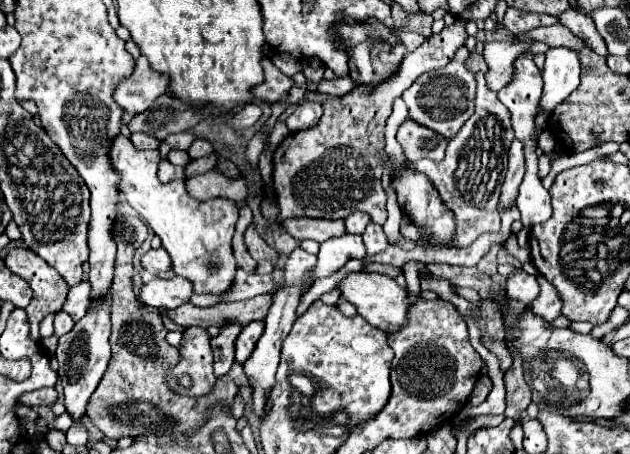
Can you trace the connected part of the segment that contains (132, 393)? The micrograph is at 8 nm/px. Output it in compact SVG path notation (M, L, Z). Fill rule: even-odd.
M120 214L114 224L116 238L116 270L118 270L118 286L112 286L112 358L106 374L102 376L96 392L90 396L86 414L92 422L104 432L108 438L124 438L124 436L144 436L144 434L160 434L160 432L192 432L200 420L204 420L204 412L212 400L224 400L228 404L228 414L232 414L234 398L238 394L238 386L230 376L218 378L214 390L202 398L178 396L166 386L166 372L178 362L178 350L166 342L166 326L160 318L160 312L150 312L148 308L138 304L138 298L132 290L132 256L134 250L140 248L148 236L148 226L140 218Z

